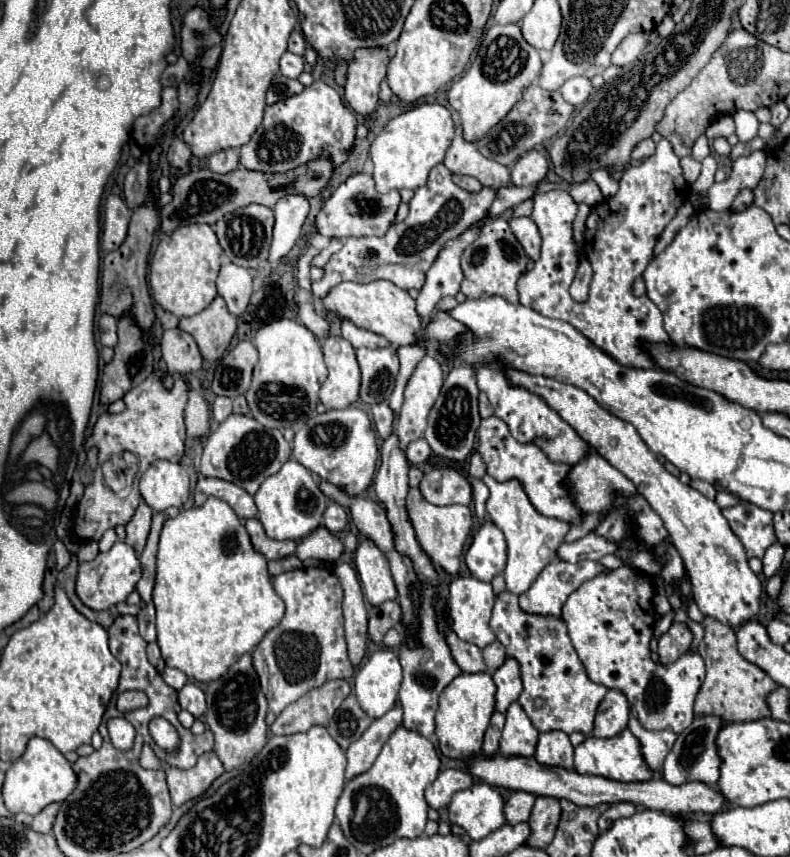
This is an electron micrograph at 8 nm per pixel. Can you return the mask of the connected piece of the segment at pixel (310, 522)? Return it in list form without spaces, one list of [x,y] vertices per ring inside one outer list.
[[[287,460],[283,468],[269,476],[255,494],[255,504],[259,508],[257,518],[263,522],[269,538],[275,540],[299,540],[311,534],[323,520],[323,512],[327,508],[327,498],[315,482],[313,474],[299,464],[297,460]]]

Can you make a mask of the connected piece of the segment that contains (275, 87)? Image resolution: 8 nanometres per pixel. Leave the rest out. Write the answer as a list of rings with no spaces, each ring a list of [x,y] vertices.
[[[275,74],[269,90],[267,90],[267,104],[273,104],[273,102],[279,102],[283,98],[289,98],[293,94],[299,94],[303,90],[303,84],[295,78],[287,78],[287,76],[281,76],[281,74]]]

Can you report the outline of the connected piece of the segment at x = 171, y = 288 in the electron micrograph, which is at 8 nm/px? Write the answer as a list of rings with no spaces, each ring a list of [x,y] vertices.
[[[207,224],[181,226],[171,236],[163,236],[151,266],[149,266],[149,286],[153,300],[167,312],[183,318],[205,310],[217,296],[215,280],[219,276],[223,250],[217,242],[215,232]]]

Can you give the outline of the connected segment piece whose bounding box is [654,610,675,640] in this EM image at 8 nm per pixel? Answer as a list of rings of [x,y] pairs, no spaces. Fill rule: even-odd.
[[[671,610],[669,614],[666,614],[665,616],[662,616],[658,622],[655,624],[655,629],[654,629],[654,638],[656,640],[659,640],[667,630],[669,630],[669,626],[671,626],[673,622],[673,618],[675,616],[675,612]]]

